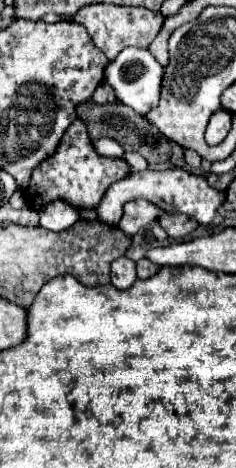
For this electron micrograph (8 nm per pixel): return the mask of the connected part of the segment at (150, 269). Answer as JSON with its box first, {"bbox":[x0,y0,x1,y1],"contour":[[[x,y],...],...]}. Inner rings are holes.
{"bbox":[136,258,158,280],"contour":[[[142,258],[142,260],[138,260],[136,264],[138,264],[138,278],[140,278],[140,280],[150,278],[150,276],[154,276],[154,274],[158,272],[158,266],[156,266],[154,262],[150,262],[148,258]]]}

